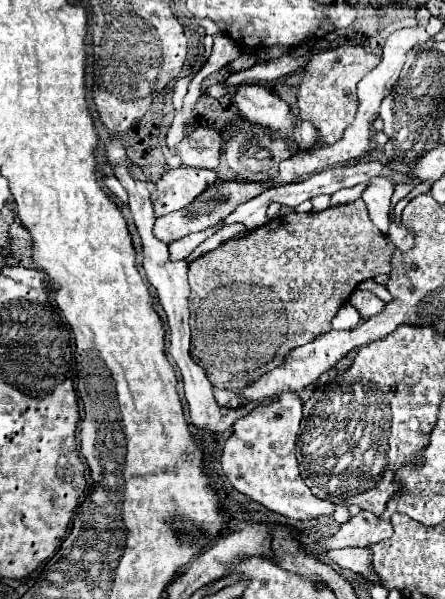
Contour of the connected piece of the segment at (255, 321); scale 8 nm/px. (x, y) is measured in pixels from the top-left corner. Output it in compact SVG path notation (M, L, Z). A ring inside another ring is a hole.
M362 200L350 202L350 204L342 204L342 206L332 206L324 212L308 212L308 214L298 214L292 212L288 216L276 218L272 222L268 222L262 228L252 230L248 236L244 238L236 238L236 240L228 240L224 242L218 250L208 252L200 258L196 258L190 264L188 270L188 278L190 278L190 330L192 330L192 346L190 346L190 356L194 358L194 362L198 366L204 368L208 380L212 382L212 386L220 388L220 390L232 390L232 392L240 392L242 388L250 386L250 382L254 382L258 376L262 376L266 370L272 370L274 366L278 366L284 356L296 348L302 346L306 342L312 342L314 338L318 338L324 332L330 332L330 320L336 316L338 308L342 304L346 304L346 300L350 298L350 294L356 290L356 286L368 278L376 278L378 274L388 274L390 272L390 254L392 254L394 246L386 244L386 238L382 236L382 232L372 224L366 204Z

